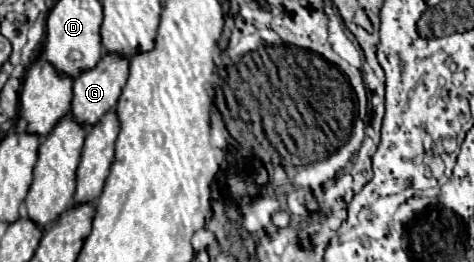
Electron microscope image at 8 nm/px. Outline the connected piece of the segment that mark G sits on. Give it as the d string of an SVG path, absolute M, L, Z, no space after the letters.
M106 53L100 63L74 79L74 99L72 99L72 119L82 127L94 127L108 111L112 111L120 99L122 87L128 79L128 59Z

